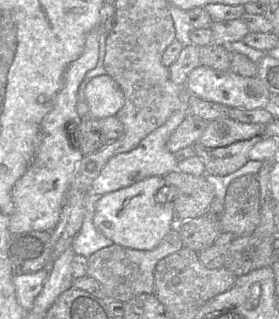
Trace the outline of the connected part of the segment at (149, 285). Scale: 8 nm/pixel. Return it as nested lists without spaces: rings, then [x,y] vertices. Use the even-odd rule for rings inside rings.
[[[177,226],[172,228],[153,250],[136,250],[113,243],[88,257],[87,276],[102,285],[104,300],[125,303],[137,295],[154,293],[154,270],[157,263],[183,247],[183,240]]]

